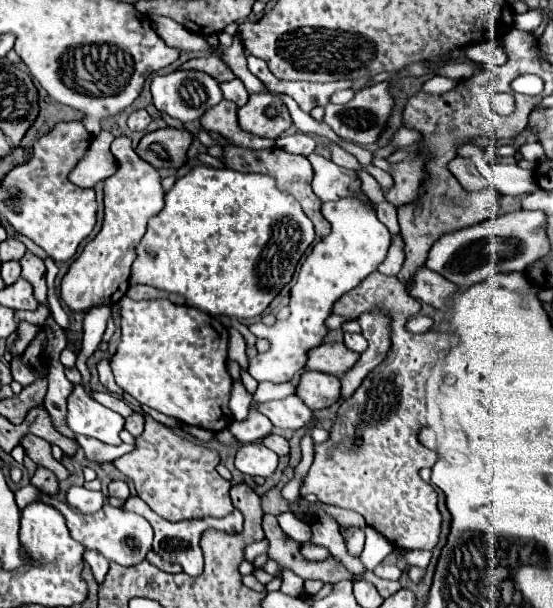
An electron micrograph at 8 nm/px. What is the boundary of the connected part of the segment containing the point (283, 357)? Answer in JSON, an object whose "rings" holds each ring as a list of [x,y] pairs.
{"rings":[[[357,198],[325,202],[323,216],[331,224],[331,234],[319,240],[301,264],[297,284],[291,290],[289,318],[277,320],[273,326],[265,326],[263,322],[249,326],[255,336],[265,338],[271,344],[267,352],[249,359],[248,372],[257,382],[287,382],[305,366],[307,352],[323,344],[329,332],[325,320],[331,316],[333,304],[373,274],[391,246],[389,230],[377,220],[375,212]]]}

